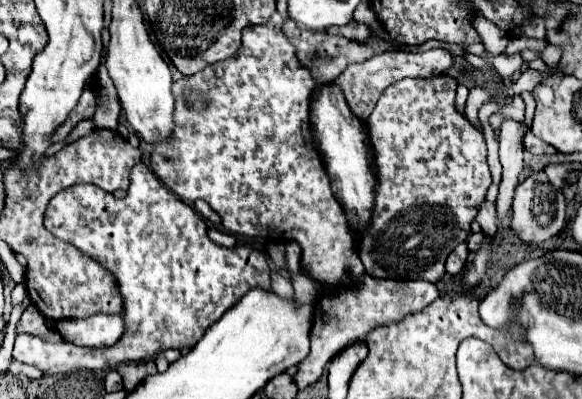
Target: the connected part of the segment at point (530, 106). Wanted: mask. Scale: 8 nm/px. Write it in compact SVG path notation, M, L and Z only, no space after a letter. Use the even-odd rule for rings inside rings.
M528 91L521 93L521 97L525 103L524 123L531 128L536 108L535 100L532 93Z

